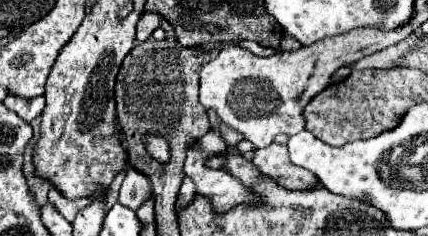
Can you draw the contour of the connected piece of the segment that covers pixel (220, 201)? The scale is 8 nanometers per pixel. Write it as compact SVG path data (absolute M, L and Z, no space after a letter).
M211 129L207 135L203 135L203 139L199 139L199 145L195 149L187 151L187 159L185 159L185 175L191 177L193 183L195 183L195 195L207 197L211 201L211 205L213 205L213 213L217 213L217 215L227 213L235 205L257 203L259 201L259 195L251 187L247 187L241 179L233 177L231 173L227 173L223 169L207 167L207 159L211 159L213 155L223 153L225 149L227 149L227 143L223 141L223 137L219 137L219 133L215 133L215 129Z

